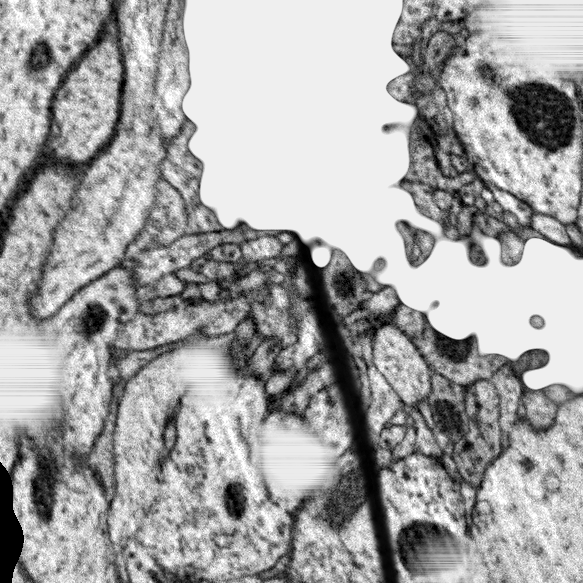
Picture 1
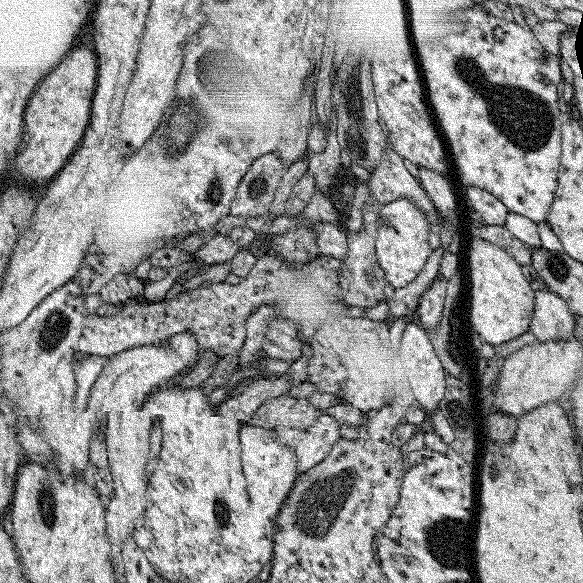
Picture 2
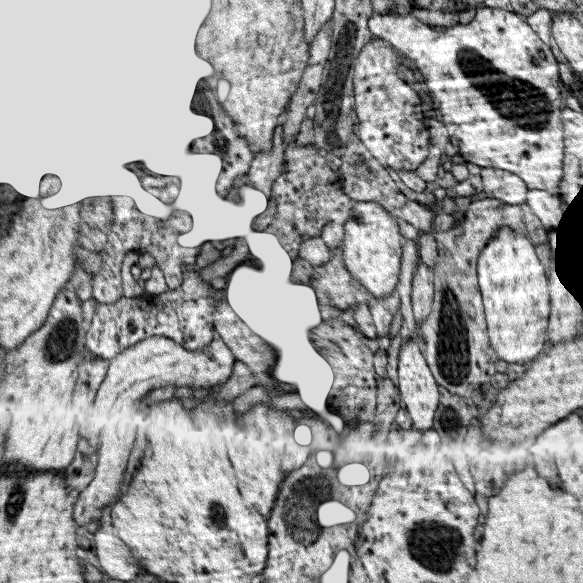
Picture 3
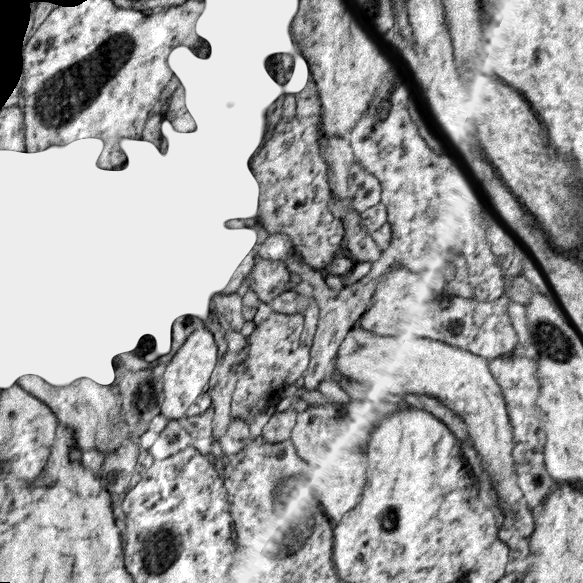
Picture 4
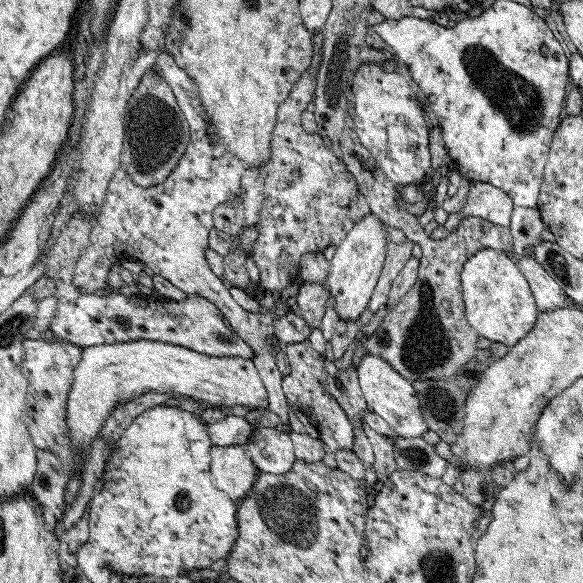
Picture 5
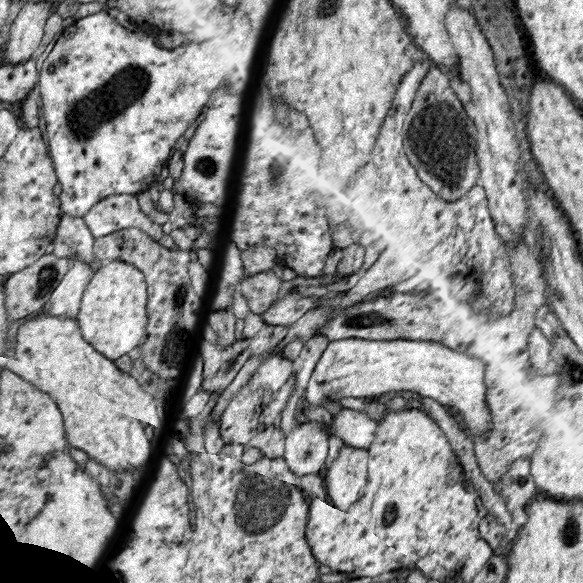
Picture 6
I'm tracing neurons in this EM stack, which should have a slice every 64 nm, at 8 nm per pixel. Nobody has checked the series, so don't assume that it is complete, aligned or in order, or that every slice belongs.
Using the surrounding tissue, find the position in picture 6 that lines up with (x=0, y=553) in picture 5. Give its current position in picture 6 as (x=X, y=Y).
(x=562, y=542)

